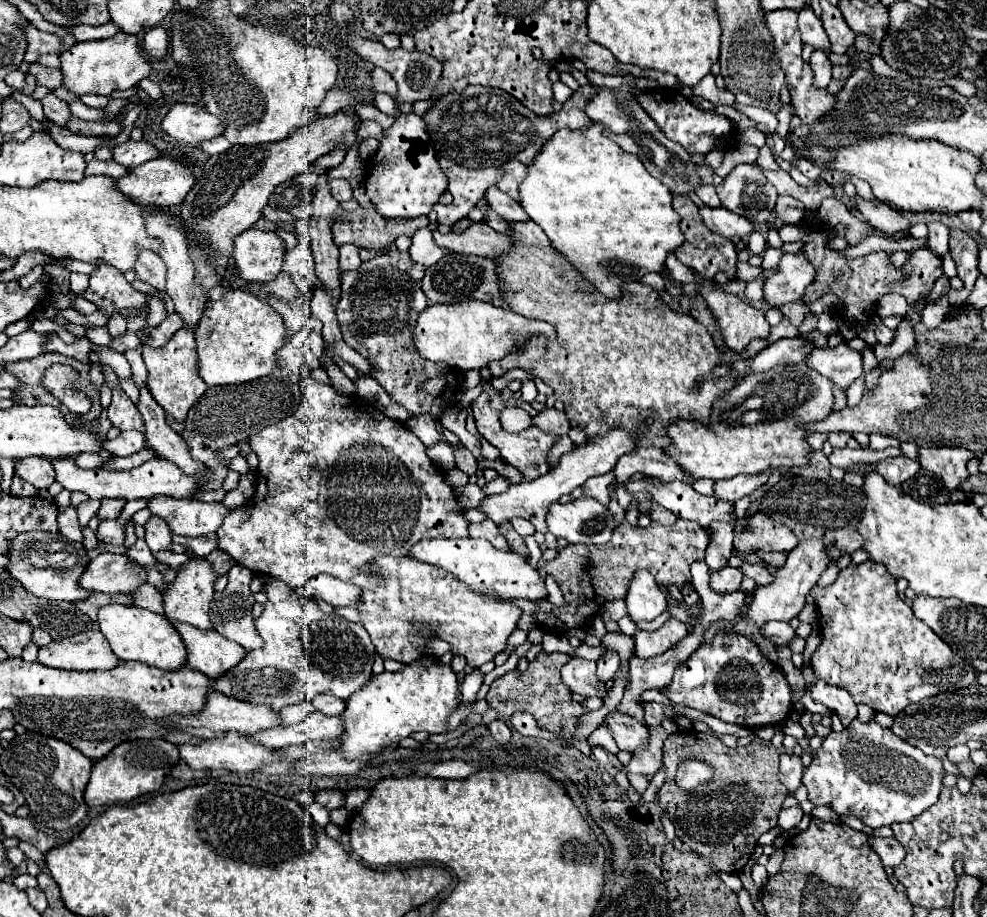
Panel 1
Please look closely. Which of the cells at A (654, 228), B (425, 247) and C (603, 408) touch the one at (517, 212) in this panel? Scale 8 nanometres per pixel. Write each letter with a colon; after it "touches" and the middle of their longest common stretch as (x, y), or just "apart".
A: touches (524, 210)
B: apart
C: touches (519, 221)

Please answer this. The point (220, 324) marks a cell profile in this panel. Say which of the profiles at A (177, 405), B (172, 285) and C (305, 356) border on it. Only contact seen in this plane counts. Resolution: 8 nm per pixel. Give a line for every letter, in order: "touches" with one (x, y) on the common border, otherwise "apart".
A: touches (196, 358)
B: touches (204, 315)
C: touches (255, 379)

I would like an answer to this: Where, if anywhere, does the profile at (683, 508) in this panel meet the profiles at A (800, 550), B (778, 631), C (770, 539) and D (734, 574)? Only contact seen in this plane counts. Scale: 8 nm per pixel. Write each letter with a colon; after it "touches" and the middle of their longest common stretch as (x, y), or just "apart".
A: apart
B: apart
C: touches (749, 524)
D: apart

